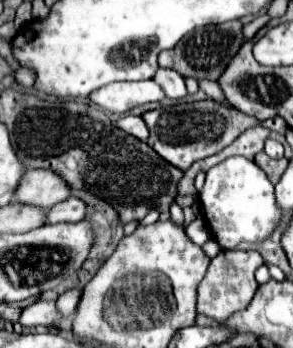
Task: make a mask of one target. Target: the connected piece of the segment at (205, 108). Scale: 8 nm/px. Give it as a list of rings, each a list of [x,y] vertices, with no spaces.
[[[199,100],[199,102],[179,102],[173,106],[165,106],[159,110],[149,110],[141,116],[149,128],[147,144],[169,164],[179,170],[187,170],[193,162],[203,160],[211,154],[221,152],[229,146],[241,132],[259,126],[261,122],[253,116],[239,112],[233,106],[225,106],[215,100]]]

